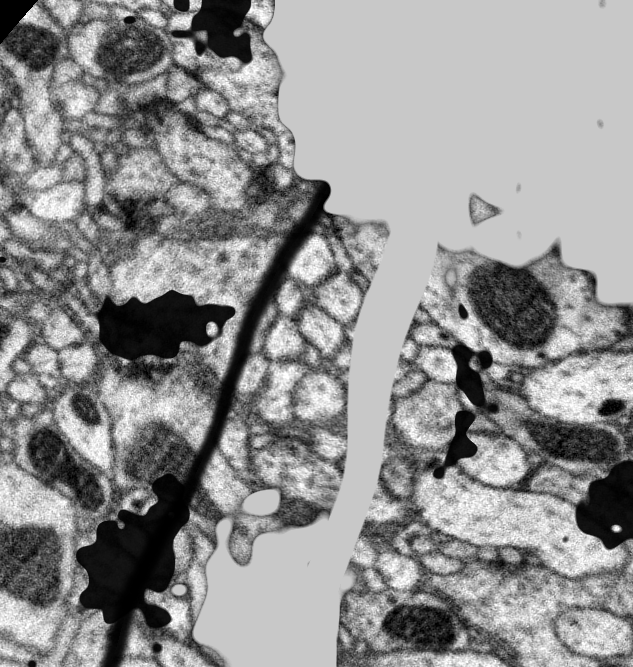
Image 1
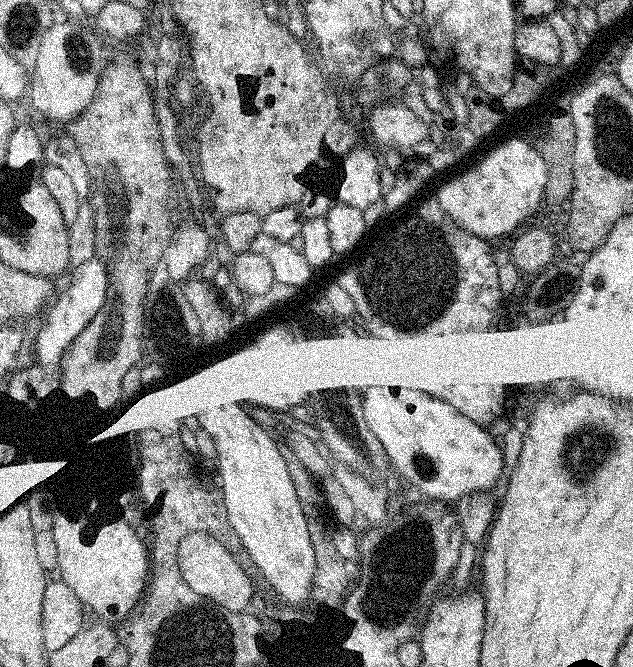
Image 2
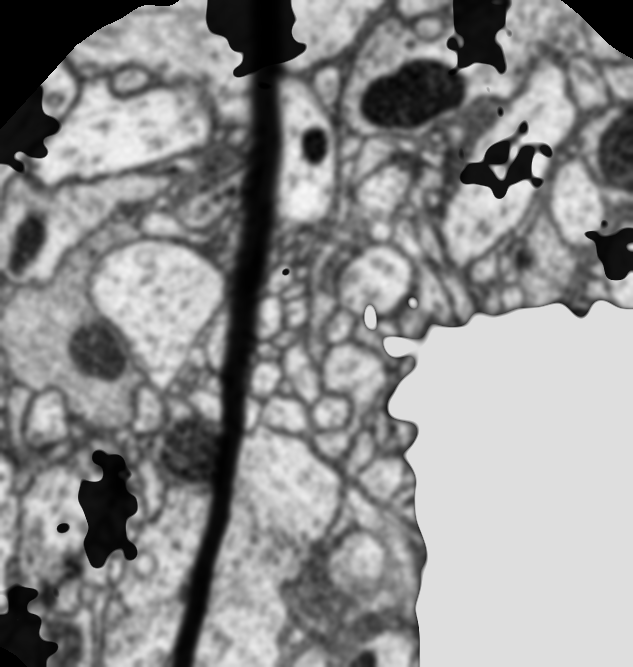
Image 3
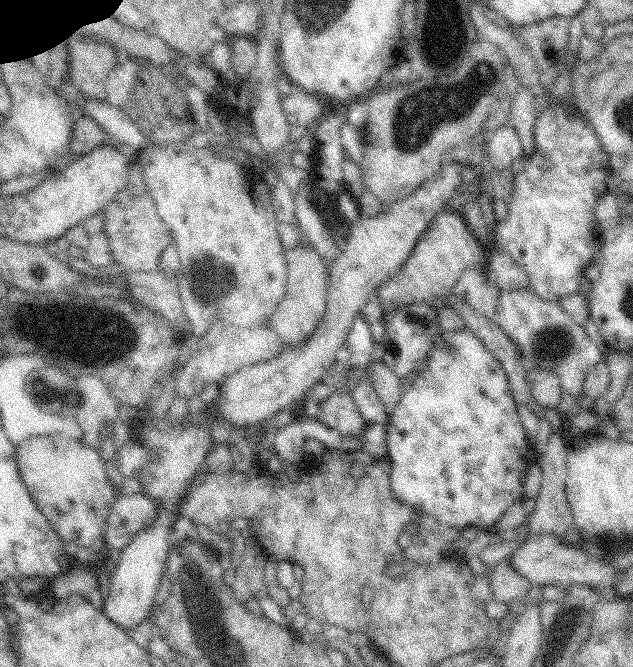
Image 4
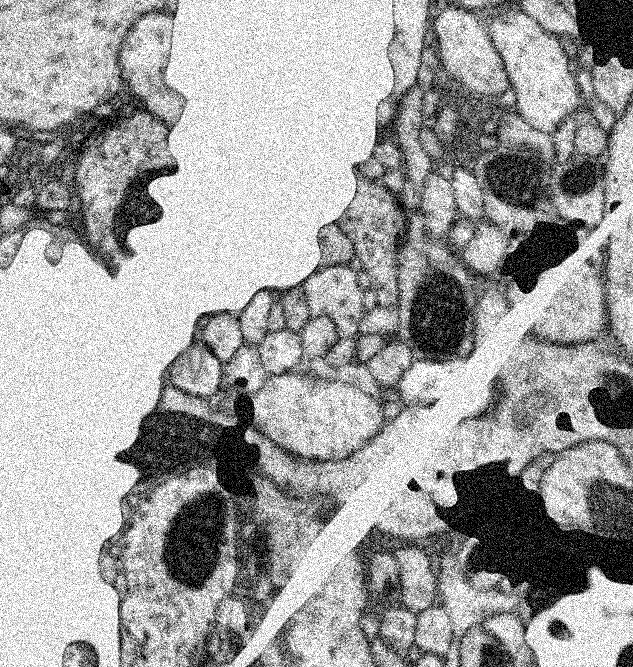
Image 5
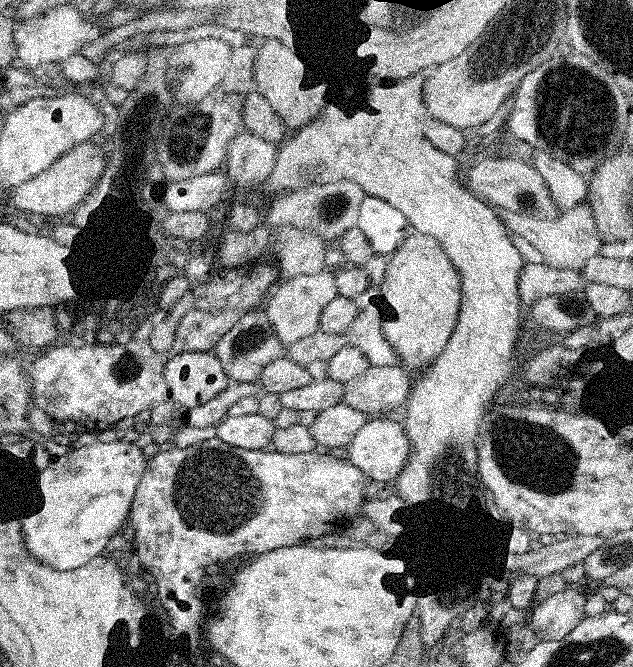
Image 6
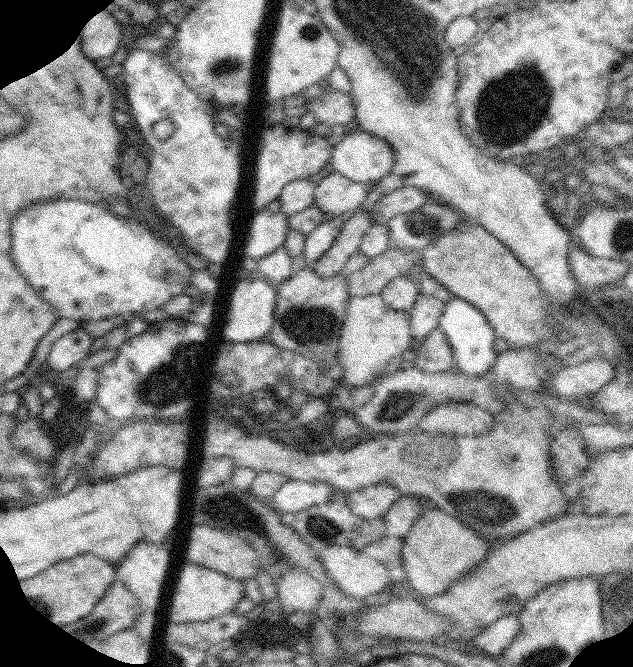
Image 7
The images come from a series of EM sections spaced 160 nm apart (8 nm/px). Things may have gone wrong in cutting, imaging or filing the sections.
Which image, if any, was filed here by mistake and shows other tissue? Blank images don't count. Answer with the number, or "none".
4

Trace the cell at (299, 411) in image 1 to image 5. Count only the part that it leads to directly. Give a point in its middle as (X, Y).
(318, 332)

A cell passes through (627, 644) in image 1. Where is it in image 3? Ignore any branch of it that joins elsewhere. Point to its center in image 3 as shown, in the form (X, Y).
(577, 210)

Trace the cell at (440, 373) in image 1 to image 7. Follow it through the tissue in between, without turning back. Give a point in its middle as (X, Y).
(261, 232)

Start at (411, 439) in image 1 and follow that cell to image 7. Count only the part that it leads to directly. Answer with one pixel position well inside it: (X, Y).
(374, 332)

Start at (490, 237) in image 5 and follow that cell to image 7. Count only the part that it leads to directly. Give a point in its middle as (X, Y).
(371, 501)

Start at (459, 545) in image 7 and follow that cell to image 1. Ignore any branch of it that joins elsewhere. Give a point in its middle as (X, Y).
(164, 433)

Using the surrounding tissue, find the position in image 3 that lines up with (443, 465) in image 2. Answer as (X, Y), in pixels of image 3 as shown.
(301, 146)

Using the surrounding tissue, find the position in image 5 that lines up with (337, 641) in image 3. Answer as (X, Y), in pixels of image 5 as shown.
(433, 558)

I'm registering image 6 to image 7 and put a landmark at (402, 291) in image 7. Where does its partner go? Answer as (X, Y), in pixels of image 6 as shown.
(348, 307)

